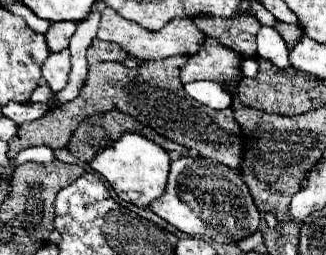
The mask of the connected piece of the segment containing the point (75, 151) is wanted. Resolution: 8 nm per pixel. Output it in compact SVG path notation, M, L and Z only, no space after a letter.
M109 111L109 113L97 113L91 115L89 119L81 121L77 125L77 129L73 131L67 151L71 155L75 155L77 159L81 157L93 157L101 147L107 147L109 143L113 143L117 137L121 137L123 133L139 133L147 139L151 139L153 143L161 145L167 151L179 151L179 153L187 153L185 147L173 143L167 137L161 137L159 133L155 133L153 129L141 125L137 119L123 115L119 111Z

